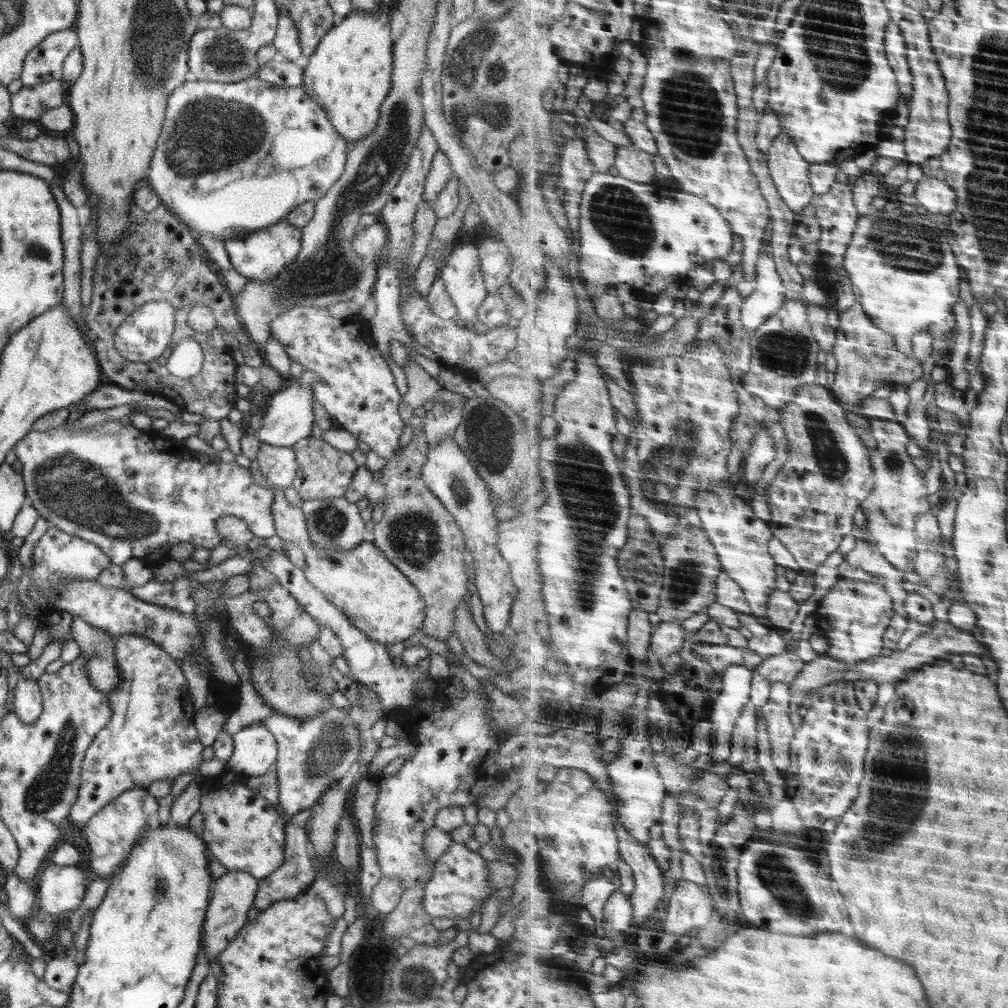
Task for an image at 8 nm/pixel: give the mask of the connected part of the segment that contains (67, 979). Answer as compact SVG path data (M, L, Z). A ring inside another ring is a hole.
M72 945L72 948L66 952L66 956L52 958L46 963L44 982L53 990L69 993L76 982L77 967L76 948Z

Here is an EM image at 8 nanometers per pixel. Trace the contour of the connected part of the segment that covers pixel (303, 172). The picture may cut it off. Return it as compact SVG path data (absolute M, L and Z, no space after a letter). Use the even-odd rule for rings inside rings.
M258 77L234 84L184 82L168 98L147 181L161 204L187 224L195 235L210 234L222 240L240 240L282 221L303 202L310 200L315 203L320 200L342 176L350 147L345 138L336 132L324 109L316 100L308 97L302 87L278 87ZM240 154L280 154L280 160L290 160L290 166L284 170L286 174L280 168L266 178L248 176L234 180L234 174L222 174L222 164L228 160L238 160L236 156Z

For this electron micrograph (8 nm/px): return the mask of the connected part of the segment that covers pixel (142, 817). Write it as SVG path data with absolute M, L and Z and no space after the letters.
M134 786L94 814L83 828L90 847L89 862L93 877L110 878L118 872L118 864L128 858L132 847L145 832L144 824L156 812L158 812L157 798L152 797L147 789Z

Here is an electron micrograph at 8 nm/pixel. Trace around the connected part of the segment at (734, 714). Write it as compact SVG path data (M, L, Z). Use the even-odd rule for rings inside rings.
M734 664L725 673L725 687L712 714L711 758L714 764L727 762L733 753L734 731L744 707L751 702L755 669Z

